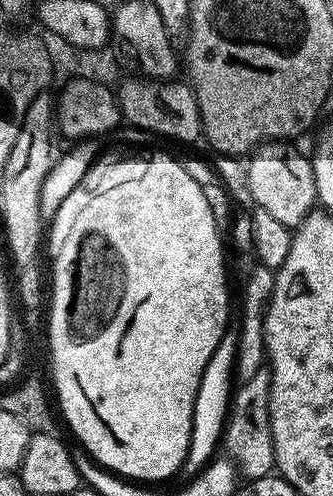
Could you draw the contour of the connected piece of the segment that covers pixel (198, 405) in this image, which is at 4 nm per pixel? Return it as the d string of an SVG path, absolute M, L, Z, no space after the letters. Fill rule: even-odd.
M230 322L228 329L224 333L217 349L210 358L209 365L206 366L205 373L202 374L199 395L194 403L193 429L190 435L190 445L187 450L186 460L181 471L186 478L194 478L203 470L214 456L215 447L220 444L222 433L225 429L226 417L229 413L231 400L231 379L233 385L234 361L236 355L237 341L239 340L238 322Z

